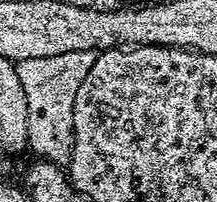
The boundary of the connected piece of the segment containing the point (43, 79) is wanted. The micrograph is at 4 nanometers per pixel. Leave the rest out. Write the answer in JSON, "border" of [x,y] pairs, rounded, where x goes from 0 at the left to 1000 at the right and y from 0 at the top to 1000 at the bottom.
{"border":[[[433,248],[410,257],[281,262],[272,277],[175,282],[74,312],[97,426],[134,515],[129,728],[184,787],[300,822],[327,797],[346,708],[336,634],[336,505],[346,450],[452,287]]]}

